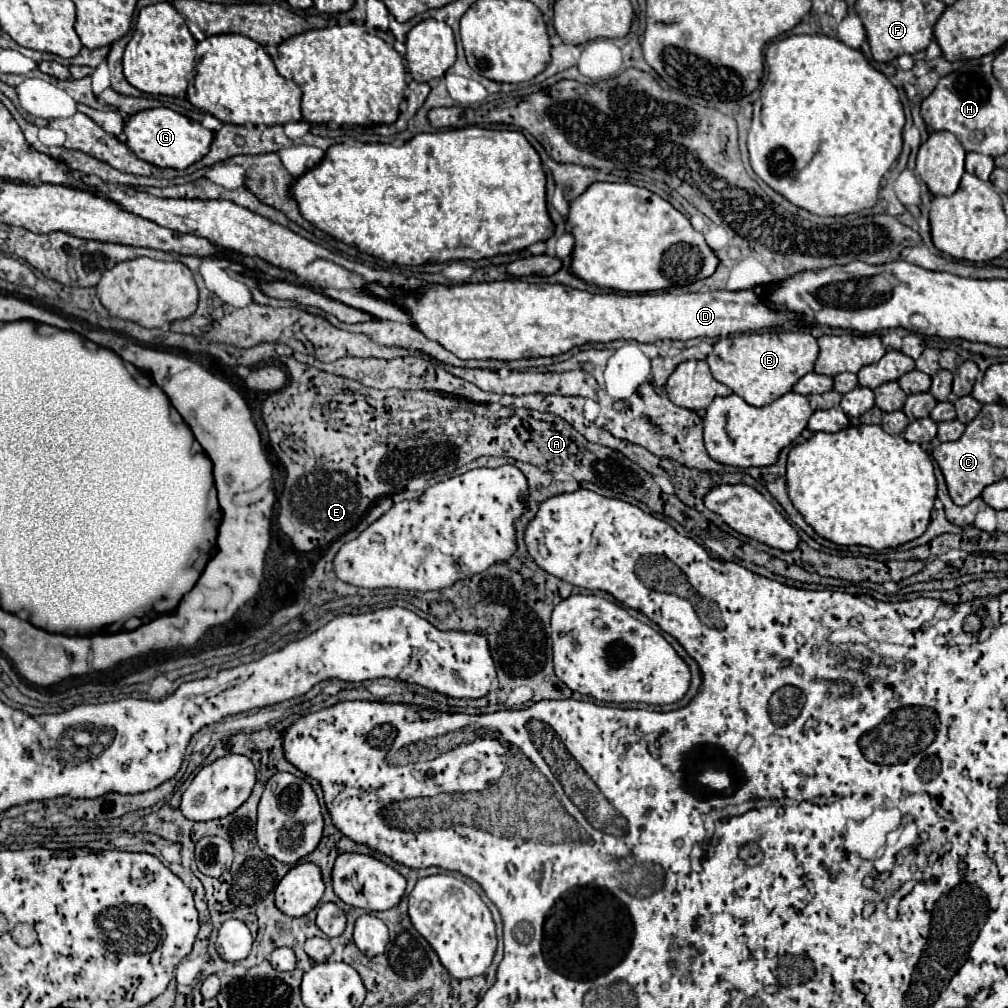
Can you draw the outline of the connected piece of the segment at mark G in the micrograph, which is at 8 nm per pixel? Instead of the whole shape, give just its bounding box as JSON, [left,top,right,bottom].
[124,107,212,169]

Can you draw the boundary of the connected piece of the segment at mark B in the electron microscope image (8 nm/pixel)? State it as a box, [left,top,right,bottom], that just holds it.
[706,331,818,407]

